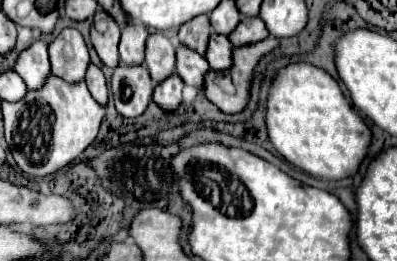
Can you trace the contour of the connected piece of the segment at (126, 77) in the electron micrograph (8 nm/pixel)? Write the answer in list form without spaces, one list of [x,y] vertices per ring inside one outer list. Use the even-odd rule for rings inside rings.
[[[119,65],[113,71],[111,91],[117,111],[123,117],[139,117],[153,99],[153,81],[145,65],[125,67]]]

